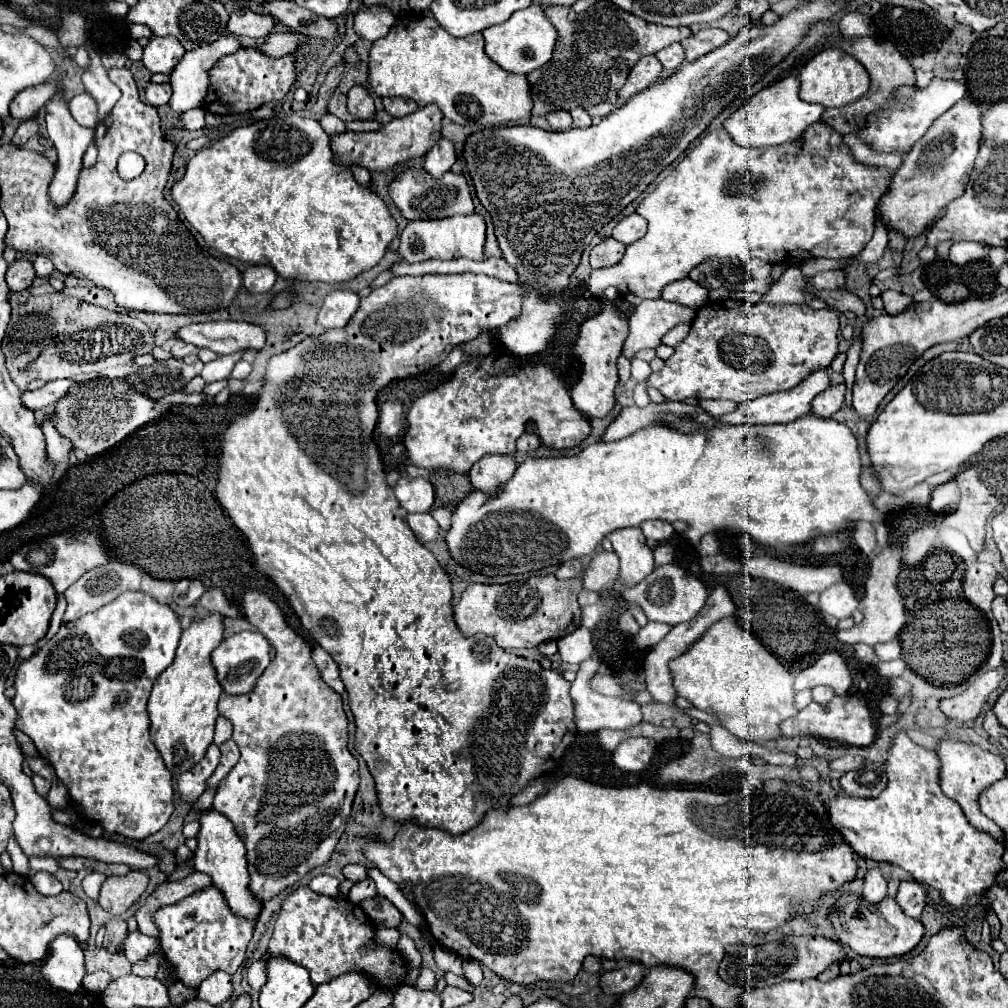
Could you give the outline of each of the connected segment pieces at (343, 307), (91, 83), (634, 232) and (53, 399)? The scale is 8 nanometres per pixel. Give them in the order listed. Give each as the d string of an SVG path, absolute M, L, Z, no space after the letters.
M332 290L324 298L324 306L318 314L318 322L328 328L342 328L348 324L352 314L358 310L360 296L352 290Z
M90 52L90 66L82 74L82 82L86 92L96 100L98 104L98 120L102 122L108 112L114 108L114 104L120 100L120 88L110 82L108 72L100 64L100 56L96 52Z
M630 214L630 216L624 216L612 230L612 238L622 242L622 244L632 244L636 240L640 240L646 232L646 220L640 216L640 214Z
M54 380L54 382L48 382L46 386L42 386L40 390L34 390L34 392L24 392L22 394L22 404L30 410L42 410L50 404L56 404L60 398L64 398L72 384L78 384L76 380Z

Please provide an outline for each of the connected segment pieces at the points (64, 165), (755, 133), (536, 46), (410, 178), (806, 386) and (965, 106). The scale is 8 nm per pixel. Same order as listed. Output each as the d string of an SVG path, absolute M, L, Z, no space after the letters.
M58 96L52 98L48 104L46 104L46 128L48 128L48 138L52 140L56 152L58 152L58 160L56 160L56 172L52 176L52 182L48 186L48 196L50 196L50 202L56 206L56 208L62 208L66 206L74 192L76 192L76 184L78 184L78 174L82 170L82 156L84 152L88 150L88 144L94 142L94 130L90 128L84 128L80 126L68 112L68 104L64 100L60 100Z
M786 76L772 86L762 88L756 92L746 104L734 110L730 118L726 118L724 128L726 132L742 146L752 148L752 146L780 146L786 142L792 142L802 136L802 132L820 120L820 114L824 112L824 106L820 104L808 104L798 98L798 78L796 76Z
M532 4L520 12L516 12L510 20L506 20L504 24L486 28L484 32L486 38L486 54L504 70L514 72L514 74L528 74L536 68L540 68L542 64L546 64L552 56L552 48L556 42L556 30L554 26L546 20L542 6Z
M406 170L390 184L390 198L406 216L408 220L420 218L420 220L432 220L432 218L448 218L456 214L474 214L474 202L472 202L472 188L468 180L460 174L446 172L442 178L434 180L424 170Z
M826 370L820 372L812 372L812 376L808 376L808 380L802 380L796 388L784 390L784 392L774 392L774 394L766 394L760 396L756 400L750 400L746 404L740 404L736 408L736 412L726 414L720 418L722 424L784 424L784 422L794 422L796 418L808 414L808 408L812 408L812 400L824 392L826 388L830 388L830 376Z
M962 98L928 128L922 140L912 146L902 168L892 178L890 192L880 200L882 222L886 226L902 232L906 238L916 236L936 220L938 212L948 202L962 196L980 148L982 114L982 106L970 98Z

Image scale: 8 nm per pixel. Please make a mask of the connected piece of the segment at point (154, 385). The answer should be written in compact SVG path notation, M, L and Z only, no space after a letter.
M168 358L168 360L156 360L150 366L140 366L132 374L128 374L124 380L132 384L136 392L144 392L146 396L162 398L166 394L178 392L182 386L186 386L194 376L202 372L204 364L198 360L196 364L188 366L182 360Z

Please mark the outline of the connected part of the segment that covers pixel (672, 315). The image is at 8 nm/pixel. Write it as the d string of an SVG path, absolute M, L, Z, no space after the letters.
M644 300L630 316L630 336L624 344L624 356L628 360L642 348L660 346L662 336L676 324L690 324L696 316L696 308L684 308L668 300Z

